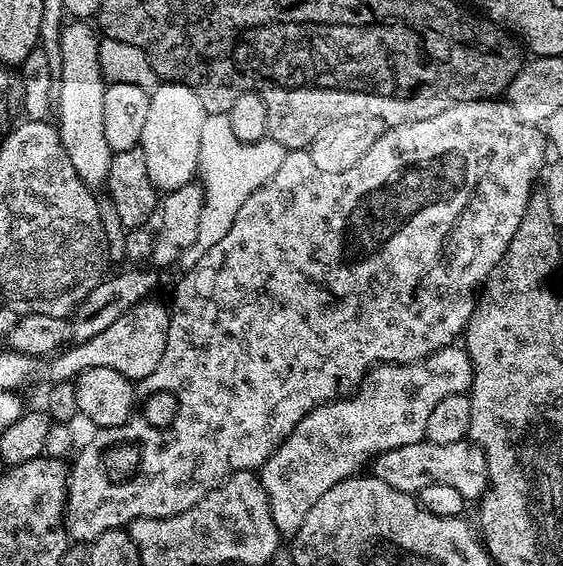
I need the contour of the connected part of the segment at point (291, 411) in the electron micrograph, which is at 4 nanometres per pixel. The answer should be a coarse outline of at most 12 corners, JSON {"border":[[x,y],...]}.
{"border":[[501,98],[286,151],[69,472],[92,542],[260,469],[464,333],[415,314]]}

